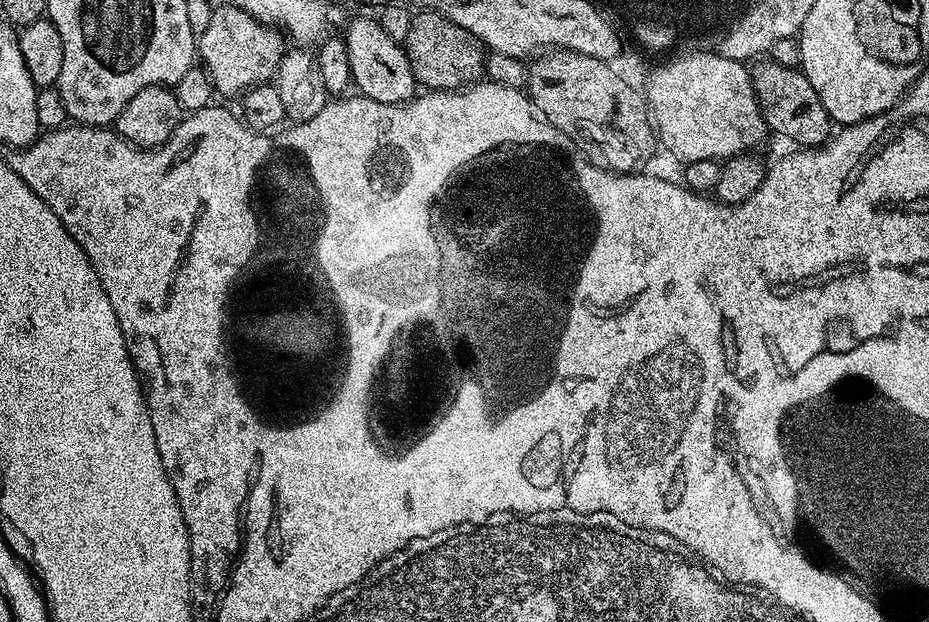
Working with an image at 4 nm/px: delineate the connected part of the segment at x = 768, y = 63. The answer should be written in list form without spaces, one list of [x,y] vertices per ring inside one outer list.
[[[770,58],[761,59],[755,67],[751,69],[754,94],[769,129],[793,140],[796,143],[793,145],[800,148],[819,148],[827,144],[834,132],[834,121],[828,117],[826,106],[822,106],[818,94],[814,94],[814,86],[810,86],[803,72],[799,68],[778,66],[778,62]]]

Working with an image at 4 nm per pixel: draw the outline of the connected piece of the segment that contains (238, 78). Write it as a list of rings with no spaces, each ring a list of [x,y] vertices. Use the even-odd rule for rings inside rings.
[[[224,2],[221,8],[220,5],[213,7],[210,26],[206,26],[206,30],[198,38],[198,60],[206,69],[213,89],[219,95],[221,92],[224,96],[237,96],[237,98],[243,97],[249,89],[269,83],[280,68],[285,51],[285,33],[271,24],[264,24],[262,21],[256,20],[246,10],[242,10],[230,2]]]

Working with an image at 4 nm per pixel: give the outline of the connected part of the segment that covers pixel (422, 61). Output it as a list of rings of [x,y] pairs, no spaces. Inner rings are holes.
[[[417,11],[410,22],[410,34],[406,34],[402,47],[417,85],[425,89],[437,92],[460,90],[477,83],[485,75],[484,45],[474,38],[474,34],[462,30],[462,26],[454,26],[454,22],[450,22],[443,11]]]

